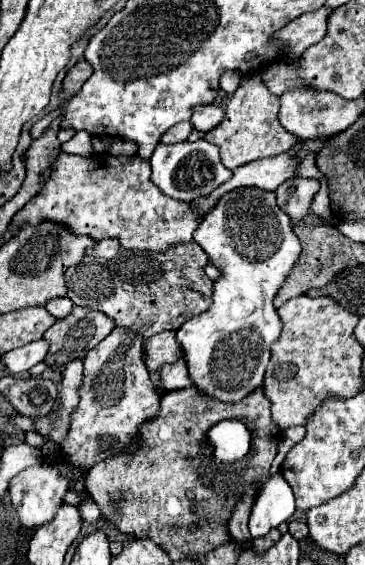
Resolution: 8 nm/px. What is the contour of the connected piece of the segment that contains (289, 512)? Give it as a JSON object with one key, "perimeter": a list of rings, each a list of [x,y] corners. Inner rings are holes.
{"perimeter":[[[276,473],[264,483],[260,495],[254,501],[248,523],[250,535],[252,537],[266,535],[270,529],[288,521],[294,515],[294,511],[296,511],[294,493],[288,481],[280,473]]]}

